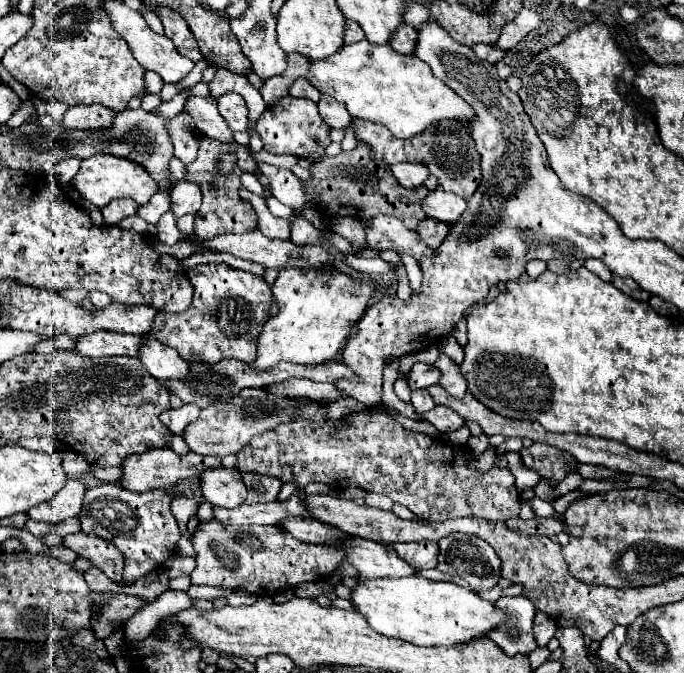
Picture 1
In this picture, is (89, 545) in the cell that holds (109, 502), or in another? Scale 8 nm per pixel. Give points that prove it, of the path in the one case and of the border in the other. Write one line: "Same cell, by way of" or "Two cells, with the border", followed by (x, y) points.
Two cells, with the border (81, 531), (85, 534), (94, 534), (96, 537), (104, 538), (104, 541), (111, 541), (112, 545), (115, 545), (116, 549), (118, 549)

